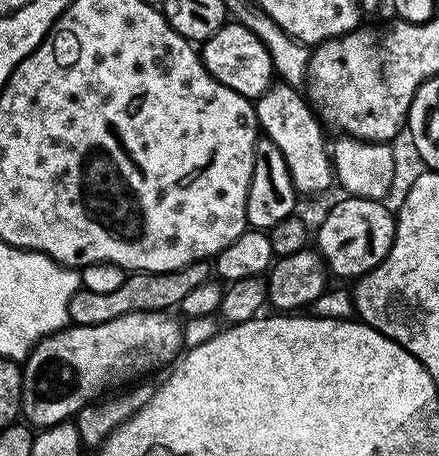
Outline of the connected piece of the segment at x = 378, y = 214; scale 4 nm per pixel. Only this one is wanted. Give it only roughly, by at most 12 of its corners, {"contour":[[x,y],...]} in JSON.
{"contour":[[342,198],[316,228],[330,276],[356,281],[387,257],[382,200]]}

